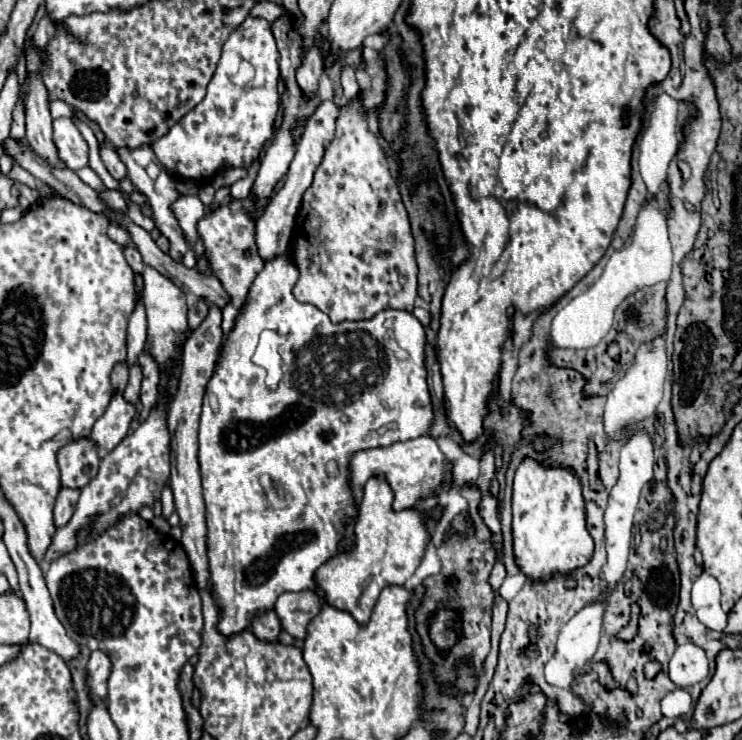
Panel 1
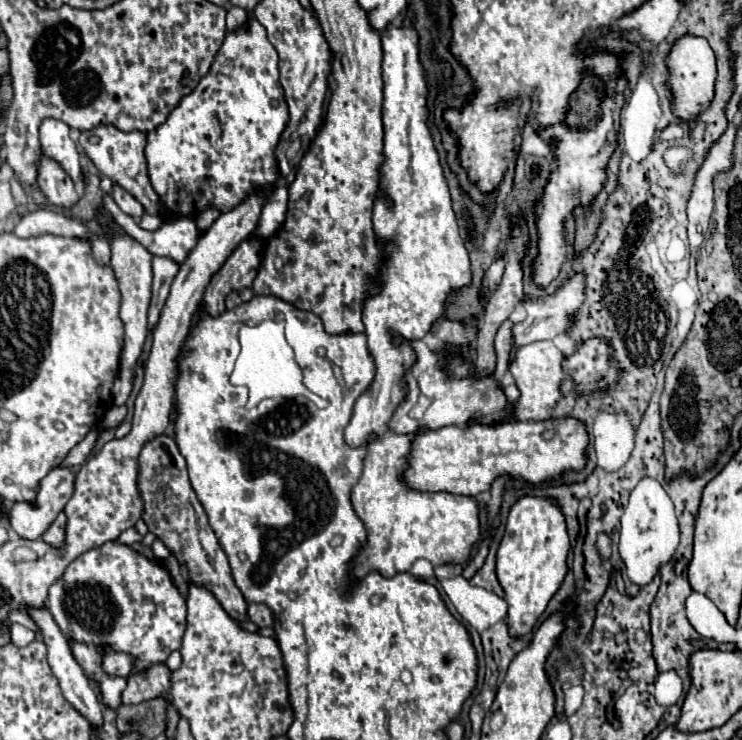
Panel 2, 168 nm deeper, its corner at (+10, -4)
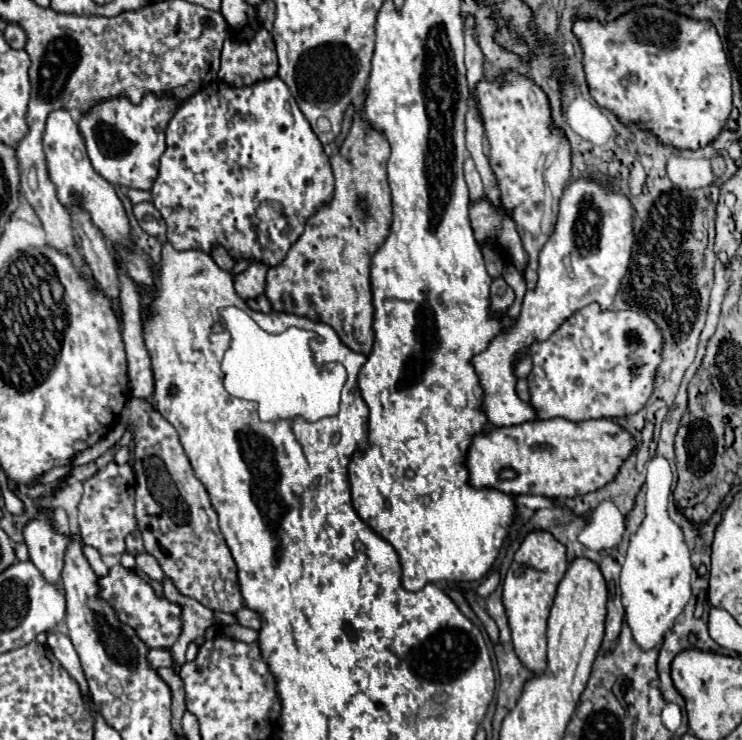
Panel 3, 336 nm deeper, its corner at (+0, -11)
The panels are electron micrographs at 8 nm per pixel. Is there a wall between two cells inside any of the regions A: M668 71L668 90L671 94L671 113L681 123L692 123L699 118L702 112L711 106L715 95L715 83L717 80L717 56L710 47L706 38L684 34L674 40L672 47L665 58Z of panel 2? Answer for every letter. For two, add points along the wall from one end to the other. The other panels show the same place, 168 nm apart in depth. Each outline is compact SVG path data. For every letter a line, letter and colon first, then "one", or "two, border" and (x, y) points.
A: one

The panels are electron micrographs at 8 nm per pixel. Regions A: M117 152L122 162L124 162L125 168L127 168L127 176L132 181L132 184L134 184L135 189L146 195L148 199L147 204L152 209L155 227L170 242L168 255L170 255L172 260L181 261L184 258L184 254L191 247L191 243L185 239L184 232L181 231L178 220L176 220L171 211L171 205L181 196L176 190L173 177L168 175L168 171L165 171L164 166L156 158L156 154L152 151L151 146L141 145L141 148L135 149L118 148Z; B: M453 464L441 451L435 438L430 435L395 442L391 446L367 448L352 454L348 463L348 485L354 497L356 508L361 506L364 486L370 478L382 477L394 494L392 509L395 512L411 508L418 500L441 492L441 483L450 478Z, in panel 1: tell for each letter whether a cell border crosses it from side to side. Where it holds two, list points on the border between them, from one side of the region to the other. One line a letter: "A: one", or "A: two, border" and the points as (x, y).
A: one
B: one

